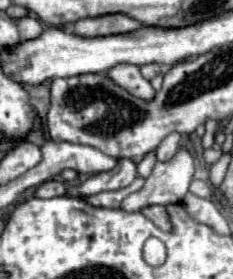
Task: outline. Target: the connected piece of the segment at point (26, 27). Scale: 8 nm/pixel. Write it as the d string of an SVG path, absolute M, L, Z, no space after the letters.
M22 18L18 22L18 30L20 30L20 38L22 40L30 40L30 38L40 36L40 32L44 30L44 26L36 18Z

